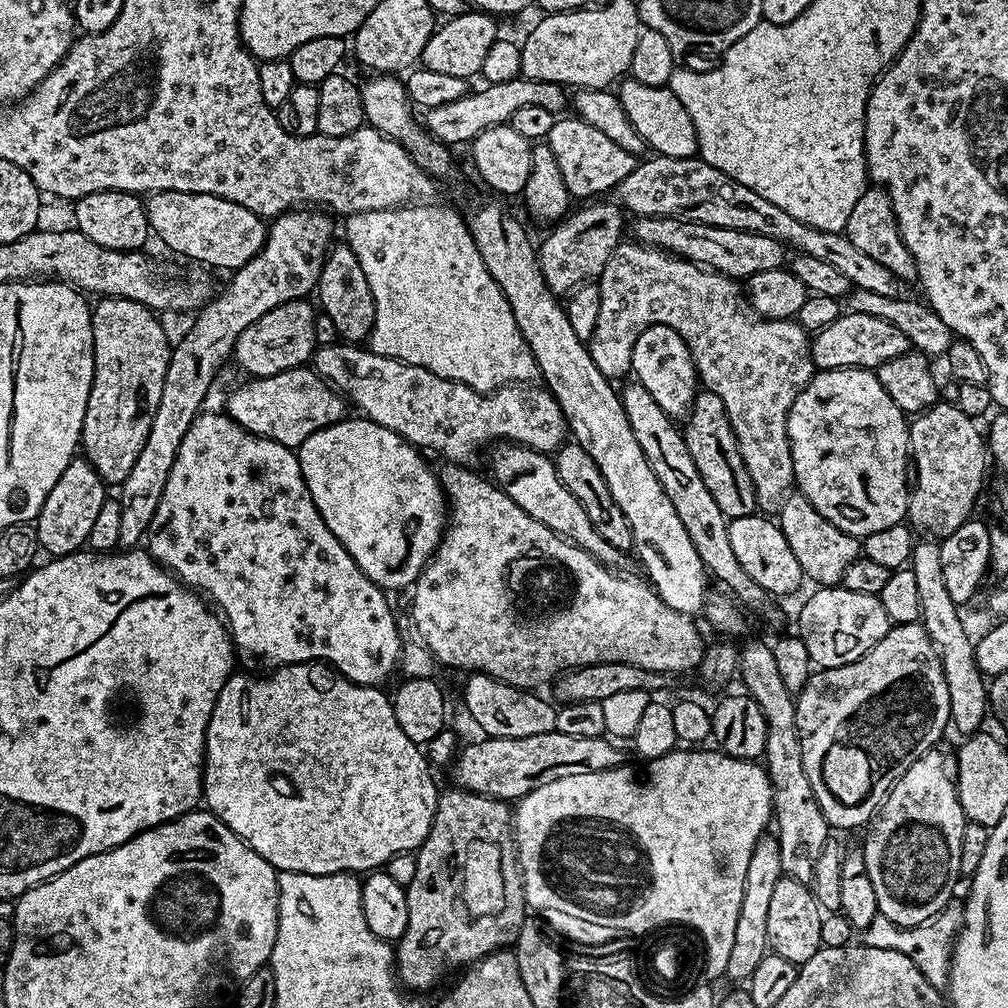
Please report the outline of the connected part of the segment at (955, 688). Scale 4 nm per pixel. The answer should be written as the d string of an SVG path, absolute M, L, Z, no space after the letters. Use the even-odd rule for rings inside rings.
M924 538L913 547L910 567L918 585L920 603L919 623L931 638L937 654L940 655L942 670L946 674L946 690L950 690L950 724L963 734L981 731L984 715L990 712L988 684L986 677L976 665L976 650L973 637L968 637L968 628L960 617L961 609L946 591L946 577L942 575L942 554L935 539Z

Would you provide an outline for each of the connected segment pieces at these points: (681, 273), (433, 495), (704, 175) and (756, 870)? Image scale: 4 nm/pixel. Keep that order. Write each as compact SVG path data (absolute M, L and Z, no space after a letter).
M621 242L617 246L598 277L601 292L598 326L594 326L594 334L586 342L586 351L594 358L594 366L598 366L609 380L616 382L619 376L627 377L632 372L634 342L638 342L642 330L659 324L670 326L670 330L680 335L686 346L692 349L699 383L707 391L718 394L718 398L722 398L722 406L726 406L742 462L746 462L746 470L750 470L750 478L754 482L757 509L769 518L775 517L782 510L782 502L793 491L796 478L790 438L787 436L788 411L817 371L812 360L810 333L795 319L766 320L757 316L748 302L745 289L735 279L661 248L631 243Z
M345 418L339 420L337 424L327 424L322 430L310 434L310 438L306 438L306 442L302 442L298 449L300 469L304 475L306 486L314 498L322 518L326 522L326 526L330 526L334 538L338 538L338 542L342 542L342 546L346 546L350 558L354 558L354 562L358 562L362 574L366 574L366 578L370 578L370 582L374 582L379 588L385 590L405 588L405 590L408 590L415 585L416 579L419 578L422 570L427 566L428 559L436 552L440 540L444 537L446 527L446 497L444 489L440 486L440 478L434 471L434 468L432 472L431 466L420 457L423 456L421 449L414 447L411 442L404 440L398 434L394 434L394 430L386 430L386 426L378 426L373 420L367 418L359 419L351 420L351 418Z
M649 155L641 159L626 178L614 189L618 204L635 217L670 217L698 222L713 227L738 229L774 238L784 245L828 264L844 273L850 284L862 290L874 290L874 294L898 296L902 292L902 282L886 266L874 262L870 254L858 250L843 233L822 231L817 227L806 226L798 218L791 217L786 210L767 201L762 195L734 182L730 174L714 170L711 162L691 156L690 158L670 158L669 156Z
M774 834L760 837L747 866L747 876L744 879L742 906L739 907L738 921L734 930L734 945L730 950L730 960L727 963L725 975L740 982L748 979L754 972L754 967L767 955L769 949L767 925L767 911L770 910L771 895L777 886L781 870L781 850Z

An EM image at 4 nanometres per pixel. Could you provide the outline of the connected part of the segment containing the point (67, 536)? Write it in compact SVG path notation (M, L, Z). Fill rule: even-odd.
M74 458L70 466L62 470L62 478L58 478L58 482L54 482L54 490L46 494L46 502L42 502L34 521L39 547L44 552L48 551L49 557L69 556L71 552L79 552L87 545L90 529L106 498L104 491L106 485L103 478L88 460Z

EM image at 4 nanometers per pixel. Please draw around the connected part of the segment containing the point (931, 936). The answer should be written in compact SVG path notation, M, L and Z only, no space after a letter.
M953 898L950 903L934 918L922 922L913 928L903 928L890 918L878 915L871 925L862 932L862 942L866 946L874 946L878 950L898 950L898 954L906 954L918 970L930 982L930 986L943 989L948 983L948 965L952 963L952 945L956 943L956 935L964 924L964 900Z

